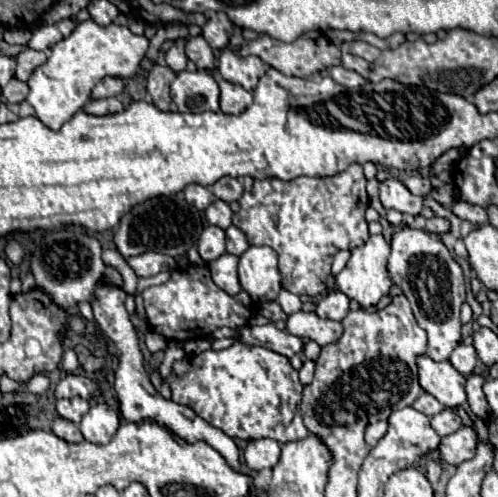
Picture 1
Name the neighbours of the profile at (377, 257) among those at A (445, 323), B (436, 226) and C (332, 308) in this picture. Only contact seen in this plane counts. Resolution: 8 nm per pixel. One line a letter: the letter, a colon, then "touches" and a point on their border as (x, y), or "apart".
A: touches (386, 265)
B: apart
C: touches (343, 292)

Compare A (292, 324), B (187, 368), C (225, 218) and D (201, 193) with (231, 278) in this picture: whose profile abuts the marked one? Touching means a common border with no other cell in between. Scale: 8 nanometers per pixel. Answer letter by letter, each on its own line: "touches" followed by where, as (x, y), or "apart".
A: apart
B: apart
C: apart
D: apart

